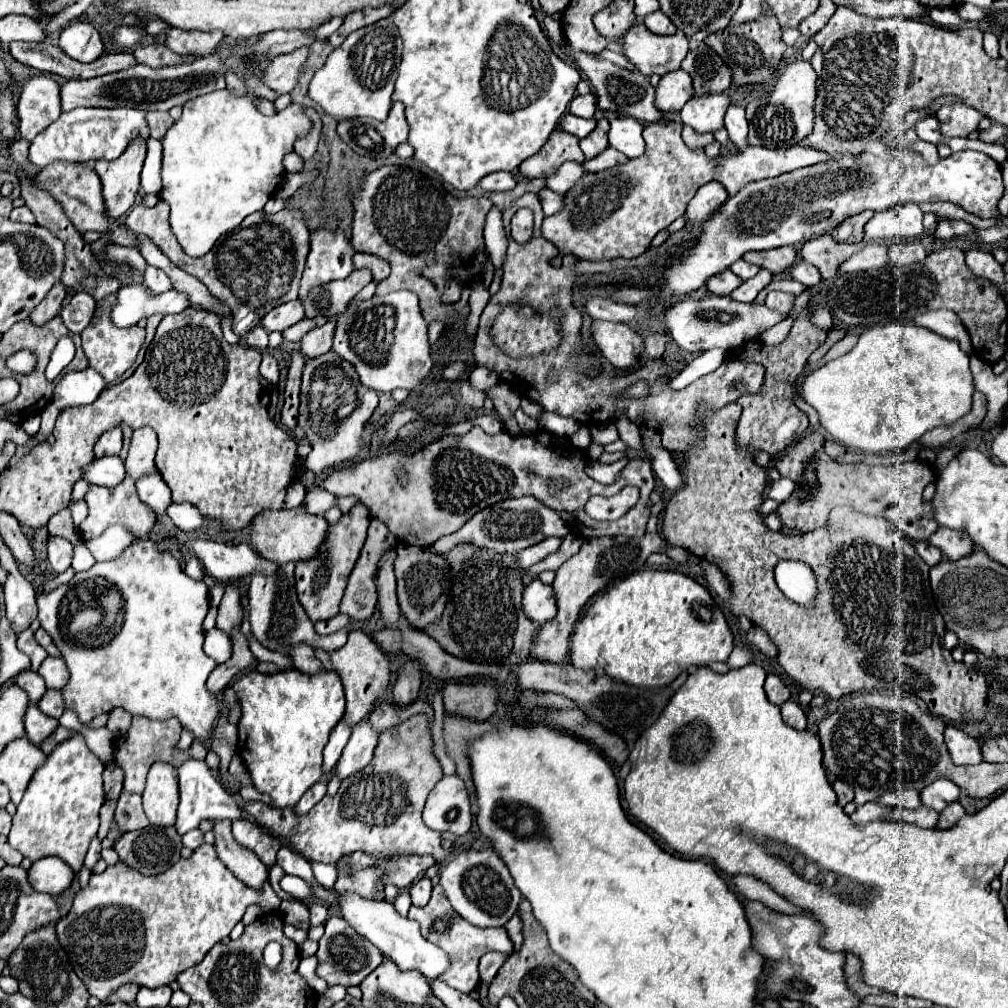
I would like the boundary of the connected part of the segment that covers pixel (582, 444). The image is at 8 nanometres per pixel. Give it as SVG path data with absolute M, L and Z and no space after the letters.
M580 428L574 436L570 436L570 442L576 446L576 448L588 448L588 444L590 444L590 430L588 428Z

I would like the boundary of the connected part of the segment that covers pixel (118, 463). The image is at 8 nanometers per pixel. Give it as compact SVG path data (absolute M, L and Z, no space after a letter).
M104 456L96 458L86 470L84 480L90 484L114 487L117 486L126 475L124 461L119 456Z

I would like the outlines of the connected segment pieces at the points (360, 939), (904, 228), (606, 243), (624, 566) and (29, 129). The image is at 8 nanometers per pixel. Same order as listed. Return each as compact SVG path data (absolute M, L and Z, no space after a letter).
M332 916L324 926L326 926L326 932L320 938L320 946L316 952L316 958L318 958L316 974L324 978L330 986L334 984L342 984L346 988L358 986L370 974L370 970L374 970L384 960L382 952L374 944L370 944L364 936L354 932L354 928L350 928L350 924L346 924L344 918Z
M900 204L874 214L864 228L864 240L880 244L894 238L920 238L922 230L922 210L916 204Z
M654 122L644 126L644 140L646 140L646 152L640 158L630 160L624 166L610 168L610 172L598 172L598 174L586 174L568 194L566 194L566 206L562 212L544 218L542 234L560 248L560 254L574 254L584 260L610 260L610 258L634 258L640 256L652 238L668 228L676 218L680 218L686 210L688 200L694 196L694 192L710 182L718 180L728 190L728 196L734 196L750 182L774 178L804 166L812 166L818 162L830 160L824 152L818 152L814 148L804 148L800 144L786 148L786 150L770 150L762 146L750 146L746 152L718 156L718 158L706 158L704 150L688 150L688 146L682 142L682 124L680 122Z
M658 532L644 534L642 538L614 536L614 538L584 540L580 552L574 554L572 558L568 558L560 566L560 570L556 572L556 580L552 582L552 588L554 588L554 596L556 596L556 604L558 604L558 614L556 614L554 620L540 624L540 628L534 636L530 656L534 660L540 660L540 662L552 662L552 664L558 664L558 666L566 666L570 662L570 658L568 658L570 656L570 634L574 632L574 624L578 622L578 616L580 616L582 608L586 606L586 602L622 574L622 572L616 572L616 570L624 570L626 576L634 574L642 568L642 564L646 562L646 558L650 554L666 552L668 546L670 544Z
M40 74L40 76L28 76L20 82L18 92L18 132L24 140L34 140L38 132L42 132L46 126L50 126L62 112L60 112L60 100L58 100L58 84Z

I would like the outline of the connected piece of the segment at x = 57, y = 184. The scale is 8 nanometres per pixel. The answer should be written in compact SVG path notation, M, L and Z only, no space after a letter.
M54 164L54 168L42 168L30 180L34 182L34 186L44 188L48 194L52 194L52 198L62 206L64 214L70 218L70 222L76 226L78 232L82 232L82 234L88 232L88 230L104 232L104 234L110 236L110 240L114 244L140 248L138 238L132 230L128 230L118 220L106 216L106 204L104 204L104 198L102 198L102 184L98 180L98 174L92 168L78 166L78 164Z

